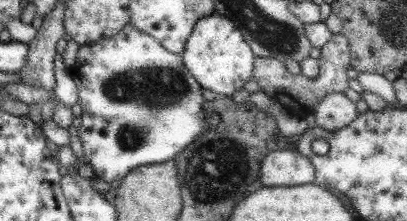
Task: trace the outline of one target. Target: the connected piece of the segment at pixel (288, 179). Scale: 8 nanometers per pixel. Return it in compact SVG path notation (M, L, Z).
M276 150L264 156L260 167L262 185L304 185L314 183L315 168L307 156L291 150Z

